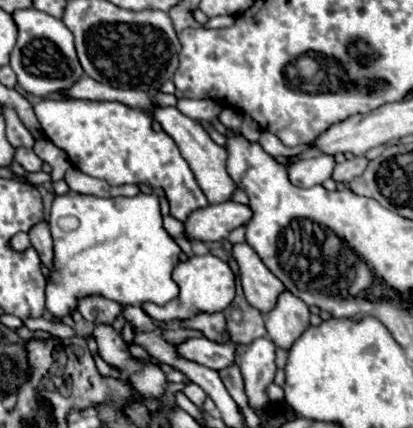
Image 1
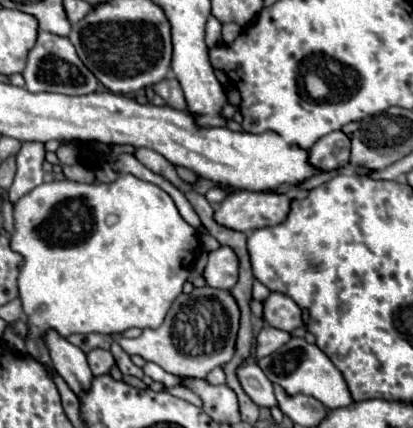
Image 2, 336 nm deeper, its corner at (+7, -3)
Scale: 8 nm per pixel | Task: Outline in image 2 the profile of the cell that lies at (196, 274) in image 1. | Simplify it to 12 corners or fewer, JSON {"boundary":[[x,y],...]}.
{"boundary":[[227,246],[209,254],[203,278],[211,288],[231,290],[239,260]]}

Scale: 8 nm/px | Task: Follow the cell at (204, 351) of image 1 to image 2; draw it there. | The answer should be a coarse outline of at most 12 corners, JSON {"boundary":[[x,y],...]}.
{"boundary":[[253,362],[237,368],[245,394],[257,406],[277,406],[273,384]]}

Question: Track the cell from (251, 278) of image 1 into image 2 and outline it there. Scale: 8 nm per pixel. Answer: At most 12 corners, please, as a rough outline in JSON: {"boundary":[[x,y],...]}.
{"boundary":[[285,294],[263,300],[263,320],[279,330],[301,326],[301,308]]}

